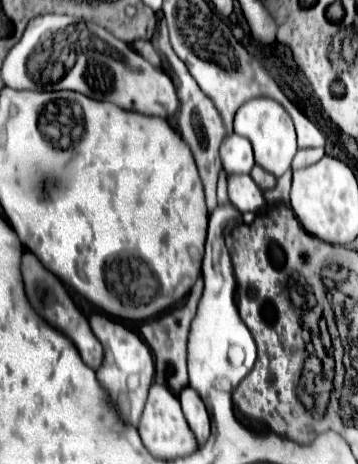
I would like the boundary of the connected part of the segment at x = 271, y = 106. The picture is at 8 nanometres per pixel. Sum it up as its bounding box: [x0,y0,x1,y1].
[235,97,297,177]

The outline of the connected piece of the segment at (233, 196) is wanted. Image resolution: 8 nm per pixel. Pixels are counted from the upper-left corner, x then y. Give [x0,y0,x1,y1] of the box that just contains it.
[227,175,265,213]

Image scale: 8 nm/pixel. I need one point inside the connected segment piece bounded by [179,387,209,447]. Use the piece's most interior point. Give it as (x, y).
(193, 409)

